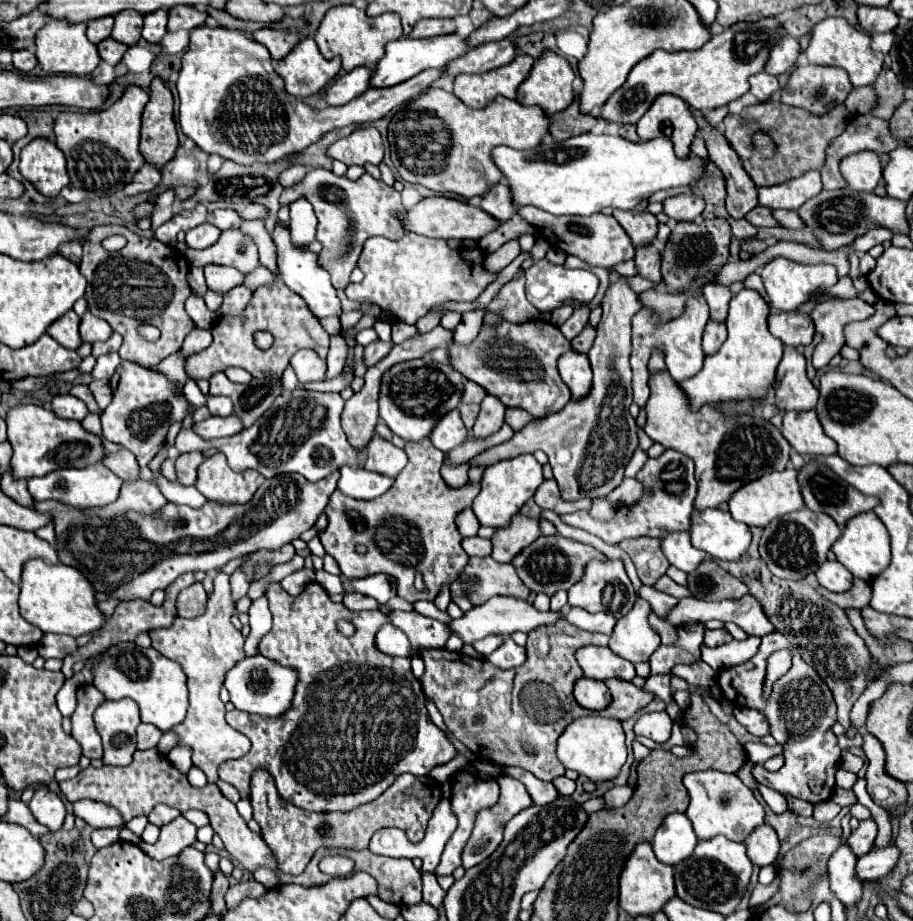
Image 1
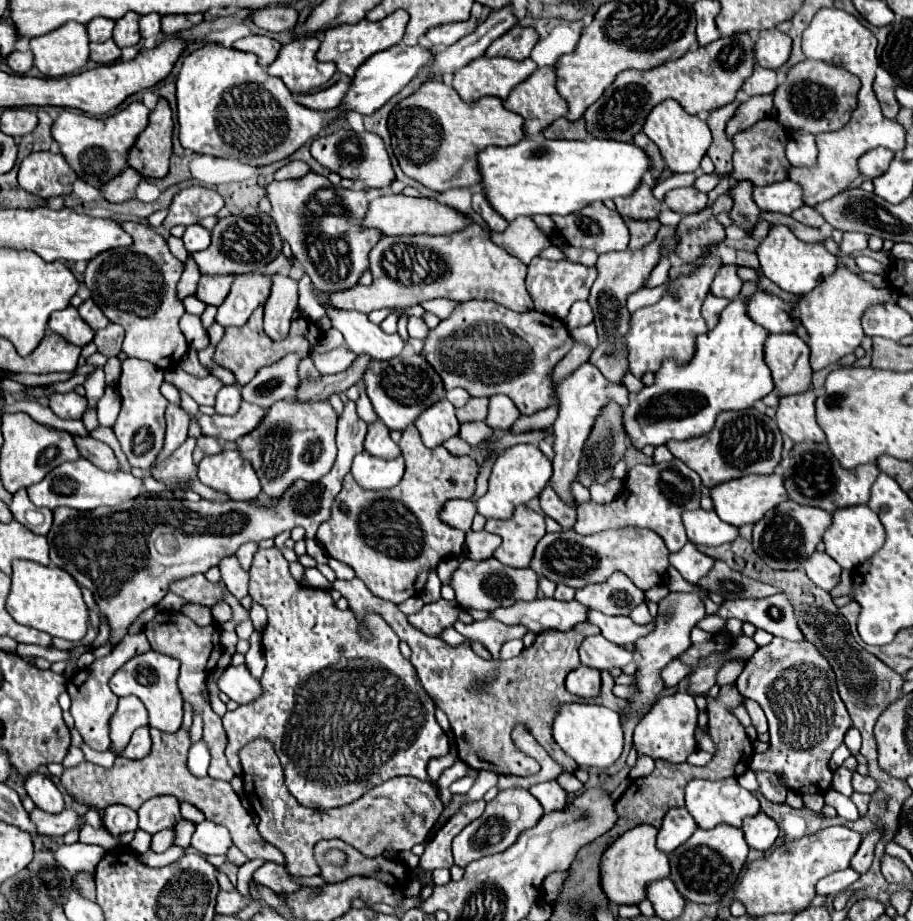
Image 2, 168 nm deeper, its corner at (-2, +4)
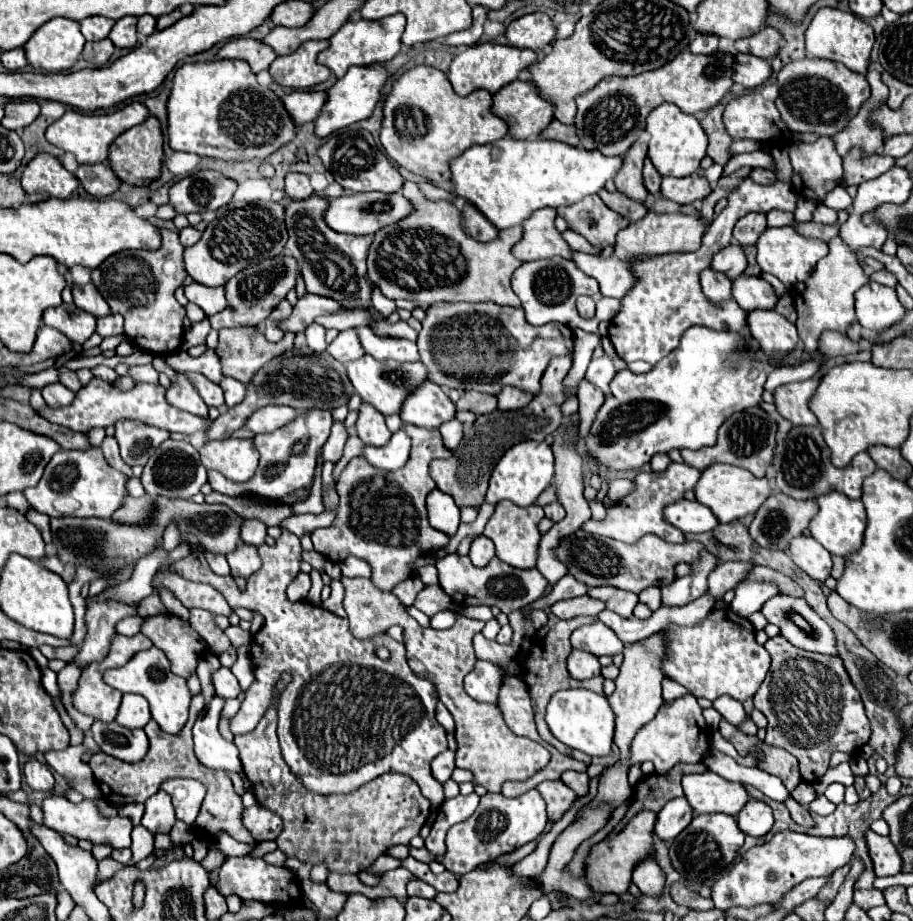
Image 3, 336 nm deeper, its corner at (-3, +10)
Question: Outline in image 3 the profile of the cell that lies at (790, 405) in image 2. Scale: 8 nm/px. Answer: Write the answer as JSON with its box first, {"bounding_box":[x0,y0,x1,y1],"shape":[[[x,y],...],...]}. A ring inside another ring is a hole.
{"bounding_box":[774,380,818,426],"shape":[[[818,380],[790,382],[774,390],[774,406],[780,416],[790,420],[794,426],[818,426],[818,420],[808,408],[808,400],[818,388]]]}

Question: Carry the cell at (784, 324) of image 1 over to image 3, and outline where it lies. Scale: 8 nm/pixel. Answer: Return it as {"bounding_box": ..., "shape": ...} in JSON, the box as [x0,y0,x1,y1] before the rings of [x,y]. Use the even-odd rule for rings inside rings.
{"bounding_box":[732,274,776,312],"shape":[[[740,274],[736,282],[732,282],[732,296],[738,302],[738,306],[746,312],[752,310],[772,310],[776,306],[776,294],[774,288],[756,276]]]}

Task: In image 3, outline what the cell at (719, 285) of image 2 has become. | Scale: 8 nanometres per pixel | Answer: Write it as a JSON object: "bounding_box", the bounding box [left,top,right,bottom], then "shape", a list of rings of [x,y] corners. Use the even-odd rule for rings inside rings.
{"bounding_box":[712,244,746,280],"shape":[[[730,244],[712,258],[712,268],[726,274],[730,280],[738,278],[746,270],[746,256],[738,244]]]}

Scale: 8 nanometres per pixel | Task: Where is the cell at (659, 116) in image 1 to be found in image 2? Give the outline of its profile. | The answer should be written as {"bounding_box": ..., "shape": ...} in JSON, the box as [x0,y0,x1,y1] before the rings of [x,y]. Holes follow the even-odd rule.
{"bounding_box":[643,100,711,172],"shape":[[[665,100],[661,104],[657,104],[643,126],[643,132],[659,146],[661,156],[667,164],[669,170],[673,172],[695,172],[699,168],[699,162],[703,158],[703,154],[707,152],[709,144],[711,144],[711,130],[709,126],[699,120],[693,114],[687,114],[683,110],[681,104],[677,104],[677,100]]]}

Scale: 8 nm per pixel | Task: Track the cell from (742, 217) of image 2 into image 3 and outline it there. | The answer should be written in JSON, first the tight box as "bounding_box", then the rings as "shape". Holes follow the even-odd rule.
{"bounding_box":[732,214,766,246],"shape":[[[746,214],[736,222],[732,236],[740,246],[754,246],[764,228],[766,228],[764,214]]]}

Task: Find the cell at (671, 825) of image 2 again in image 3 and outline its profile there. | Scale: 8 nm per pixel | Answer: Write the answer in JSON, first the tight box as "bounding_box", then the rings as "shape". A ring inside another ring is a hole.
{"bounding_box":[654,798,692,842],"shape":[[[686,798],[670,800],[658,812],[654,834],[660,836],[664,842],[670,842],[680,834],[680,830],[684,830],[690,824],[690,820],[692,820],[692,806],[688,804],[688,800]]]}

